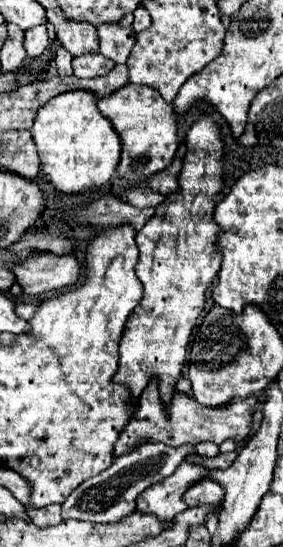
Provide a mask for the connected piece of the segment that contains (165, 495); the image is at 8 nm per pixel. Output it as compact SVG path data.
M183 461L175 469L173 475L147 487L139 495L137 511L155 513L161 521L173 519L177 513L187 509L187 505L183 501L183 491L187 491L187 487L191 487L191 483L197 483L199 479L205 479L205 477L209 477L207 467L203 467L199 463Z

